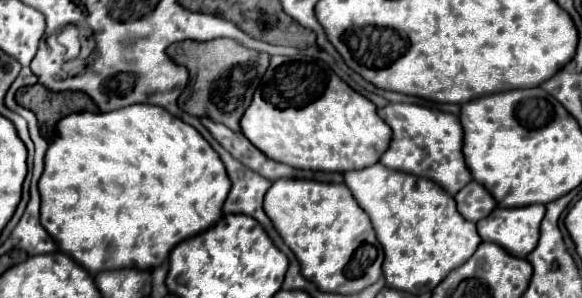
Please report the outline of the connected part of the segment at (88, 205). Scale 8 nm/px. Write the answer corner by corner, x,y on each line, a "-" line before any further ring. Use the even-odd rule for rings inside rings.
133,104
105,114
75,112
61,118
57,136
45,154
39,194
41,226
55,238
63,254
69,254
85,270
91,274
121,266
151,270
169,256
177,242
207,230
221,218
229,178
219,154
193,126
157,106

